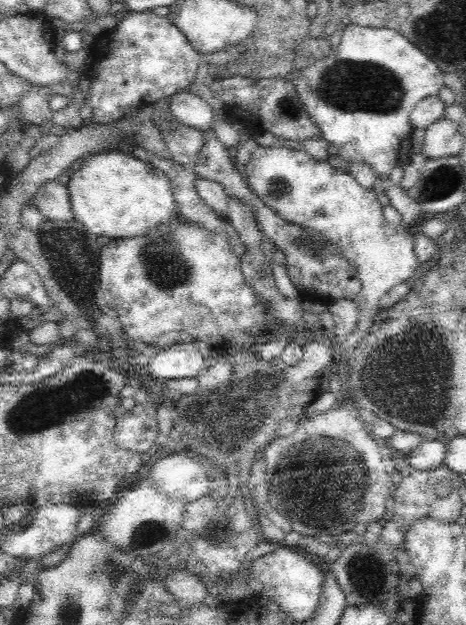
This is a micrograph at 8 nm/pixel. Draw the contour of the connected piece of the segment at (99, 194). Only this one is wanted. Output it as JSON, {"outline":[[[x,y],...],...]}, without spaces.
{"outline":[[[105,150],[85,158],[81,168],[70,176],[67,189],[74,220],[98,236],[138,236],[176,216],[168,178],[152,164],[119,150]]]}

